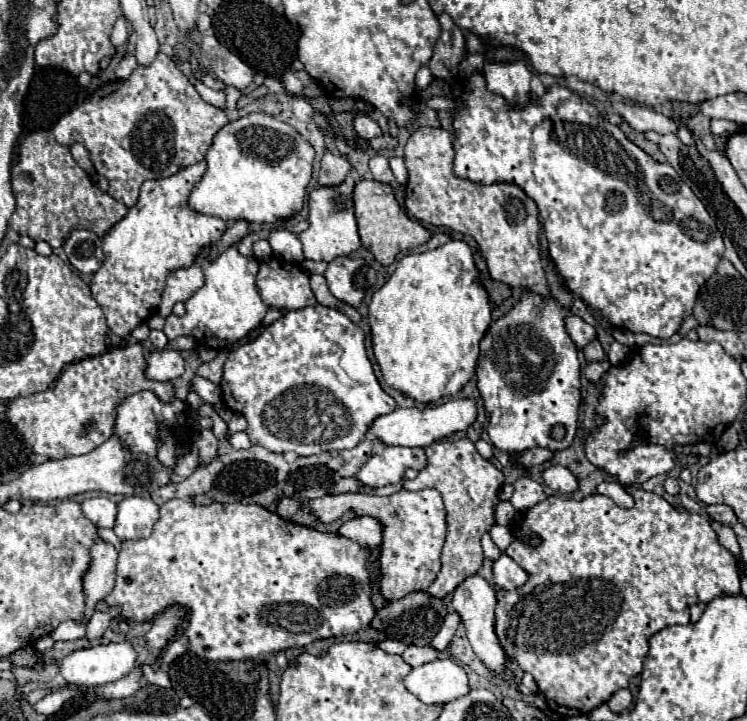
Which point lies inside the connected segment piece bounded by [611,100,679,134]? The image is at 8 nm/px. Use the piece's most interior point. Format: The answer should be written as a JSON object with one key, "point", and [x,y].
{"point":[640,118]}

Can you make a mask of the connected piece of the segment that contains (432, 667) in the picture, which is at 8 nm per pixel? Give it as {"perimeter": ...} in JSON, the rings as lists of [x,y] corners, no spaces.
{"perimeter":[[[451,658],[413,668],[405,678],[405,688],[425,704],[447,704],[469,692],[465,670]]]}

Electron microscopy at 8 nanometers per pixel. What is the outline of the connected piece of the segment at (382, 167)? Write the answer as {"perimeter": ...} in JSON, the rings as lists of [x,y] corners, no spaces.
{"perimeter":[[[373,156],[369,160],[369,170],[373,174],[373,178],[377,182],[385,182],[385,184],[391,184],[395,180],[391,168],[389,168],[389,160],[385,156]]]}

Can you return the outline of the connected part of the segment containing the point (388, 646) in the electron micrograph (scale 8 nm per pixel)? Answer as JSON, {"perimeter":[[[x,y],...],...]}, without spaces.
{"perimeter":[[[385,640],[385,642],[379,644],[379,648],[385,650],[385,652],[389,652],[389,654],[401,654],[407,646],[409,644],[407,642],[401,642],[401,640]]]}

